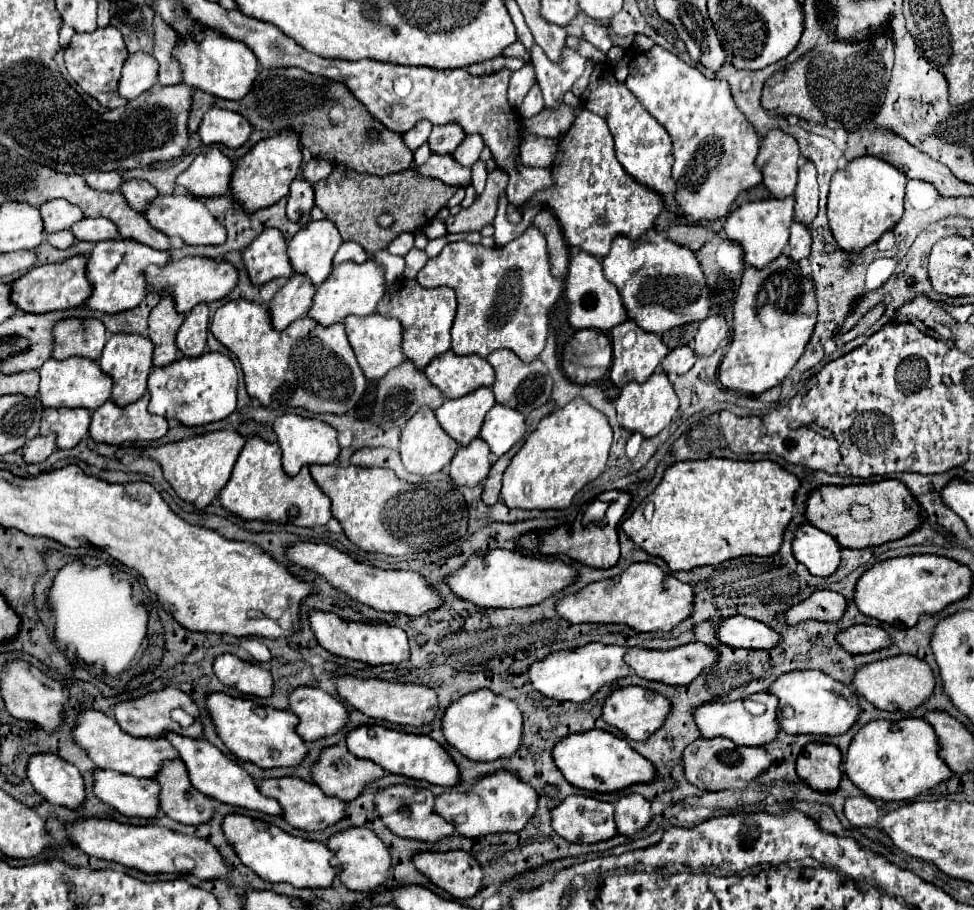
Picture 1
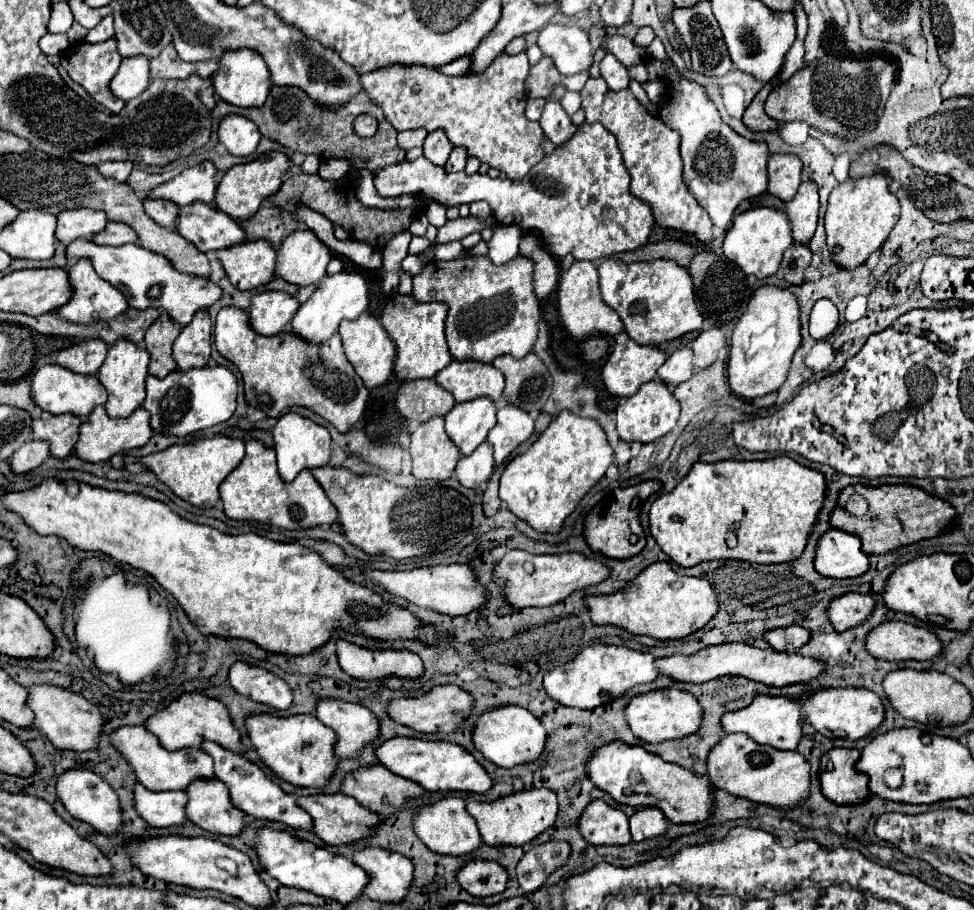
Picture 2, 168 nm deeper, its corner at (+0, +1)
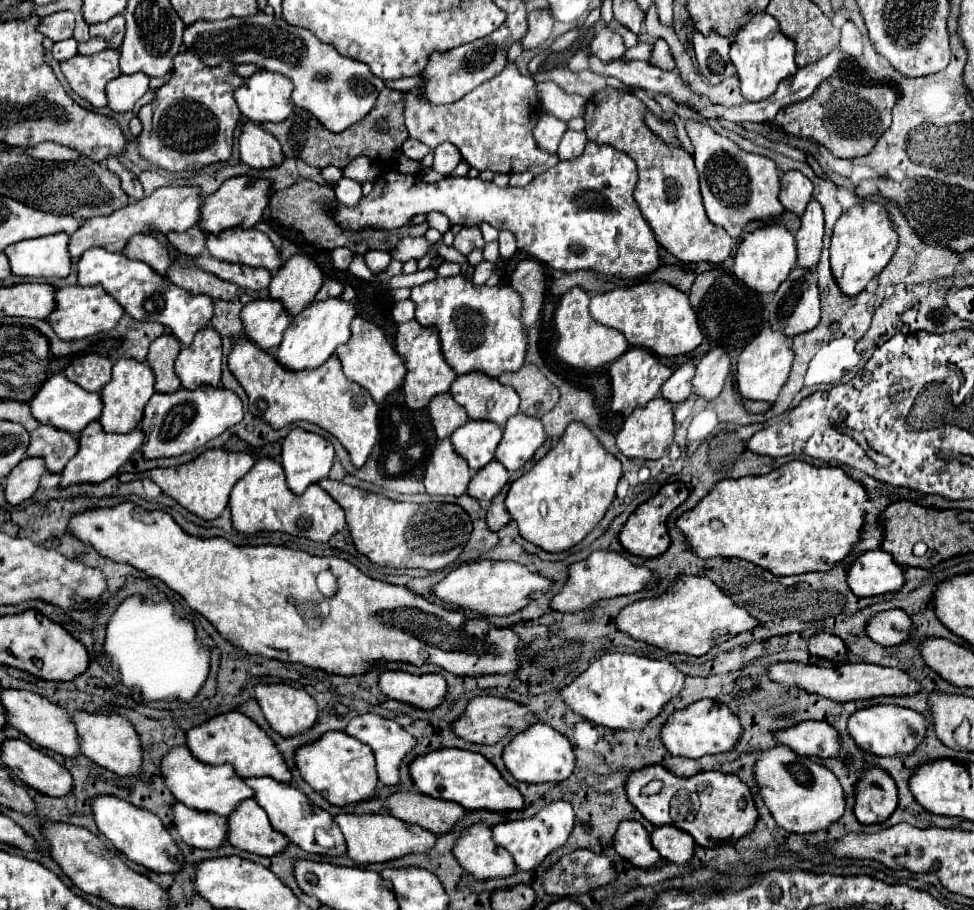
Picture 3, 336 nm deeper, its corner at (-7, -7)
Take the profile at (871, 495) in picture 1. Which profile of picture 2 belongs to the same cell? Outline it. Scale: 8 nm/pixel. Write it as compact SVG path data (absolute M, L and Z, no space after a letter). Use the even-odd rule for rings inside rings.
M850 485L844 491L840 491L838 505L830 513L830 525L834 529L842 529L846 533L858 535L862 539L862 551L868 555L888 553L902 545L936 537L952 525L952 519L956 519L956 511L952 511L948 503L912 485L880 485L880 487ZM852 493L866 495L866 501L870 505L870 519L856 519L844 513L844 503Z

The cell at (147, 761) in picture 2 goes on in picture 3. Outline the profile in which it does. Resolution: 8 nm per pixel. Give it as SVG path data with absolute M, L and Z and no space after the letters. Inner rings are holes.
M189 747L171 749L161 763L161 771L167 781L167 787L177 797L177 801L197 811L211 811L215 815L229 817L241 801L253 799L255 795L253 789L245 785L245 781L237 775L237 771L231 765L217 765L217 767L205 765L193 757Z

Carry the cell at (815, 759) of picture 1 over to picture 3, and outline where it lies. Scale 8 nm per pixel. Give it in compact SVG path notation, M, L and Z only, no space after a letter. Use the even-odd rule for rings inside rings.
M869 769L857 783L855 815L863 825L883 823L897 809L897 803L897 785L883 769Z

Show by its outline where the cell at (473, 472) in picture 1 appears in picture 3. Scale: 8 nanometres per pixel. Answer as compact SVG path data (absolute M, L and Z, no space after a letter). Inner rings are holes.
M491 461L473 475L467 493L477 501L491 501L507 483L509 483L507 469L499 461Z

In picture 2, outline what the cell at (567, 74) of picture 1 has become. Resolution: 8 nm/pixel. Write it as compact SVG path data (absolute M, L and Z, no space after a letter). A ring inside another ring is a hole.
M556 83L550 91L550 95L546 97L546 107L542 111L542 117L540 117L540 127L544 129L546 137L554 143L554 145L560 145L564 141L568 141L576 127L572 125L570 117L566 115L566 111L562 109L562 95L566 93L566 87L562 83Z

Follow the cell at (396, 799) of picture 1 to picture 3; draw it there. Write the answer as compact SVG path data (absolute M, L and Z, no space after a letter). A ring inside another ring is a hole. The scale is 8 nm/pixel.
M483 823L469 827L455 843L453 853L457 855L461 867L465 867L479 881L511 877L517 873L511 853L493 841L491 829Z

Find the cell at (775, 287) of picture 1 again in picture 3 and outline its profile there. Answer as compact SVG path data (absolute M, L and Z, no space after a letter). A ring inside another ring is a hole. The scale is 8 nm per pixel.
M763 327L763 331L749 341L749 345L741 351L737 361L737 387L739 393L745 399L753 401L769 401L773 403L787 381L787 375L791 371L791 347L789 339L785 335L779 335L779 331L771 331L771 327Z

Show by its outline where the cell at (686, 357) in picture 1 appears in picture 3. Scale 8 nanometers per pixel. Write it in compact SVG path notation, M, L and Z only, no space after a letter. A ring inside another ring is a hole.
M685 363L681 365L661 387L661 397L667 399L669 403L677 405L677 403L683 403L691 393L693 393L693 387L691 387L691 379L695 375L695 365L693 363Z

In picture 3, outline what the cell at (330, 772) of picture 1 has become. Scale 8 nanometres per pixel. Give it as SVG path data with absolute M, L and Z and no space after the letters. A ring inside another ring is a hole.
M401 791L391 795L385 801L385 807L389 815L411 825L421 825L435 835L449 833L453 825L467 815L467 809L453 801L431 799L429 795L413 791Z

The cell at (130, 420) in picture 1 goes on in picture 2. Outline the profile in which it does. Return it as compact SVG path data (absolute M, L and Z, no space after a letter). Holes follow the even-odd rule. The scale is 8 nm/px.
M96 407L80 427L80 437L74 447L74 453L84 461L92 461L92 463L106 461L124 449L134 449L134 447L146 445L152 435L154 435L154 431L150 427L150 415L144 407L138 407L130 417L124 417L124 419L110 417L104 407Z

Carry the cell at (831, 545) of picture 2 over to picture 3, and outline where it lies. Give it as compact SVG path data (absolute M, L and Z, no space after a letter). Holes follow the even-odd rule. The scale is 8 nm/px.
M867 551L859 555L847 573L847 583L859 597L897 593L905 585L903 567L887 551Z

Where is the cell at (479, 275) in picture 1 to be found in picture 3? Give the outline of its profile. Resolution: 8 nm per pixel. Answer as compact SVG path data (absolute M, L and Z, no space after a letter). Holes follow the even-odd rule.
M463 275L437 277L435 281L413 287L411 301L417 305L415 307L415 321L423 327L435 327L439 331L443 357L457 375L479 371L487 377L499 377L501 373L511 373L511 371L517 371L519 367L523 367L525 351L527 351L527 335L521 329L519 295L515 291L511 291L509 285L475 287Z

